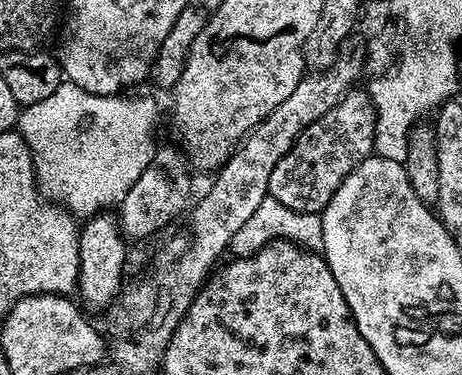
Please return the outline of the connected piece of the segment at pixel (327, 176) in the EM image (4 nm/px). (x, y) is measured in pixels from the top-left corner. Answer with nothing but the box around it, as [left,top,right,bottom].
[269,89,375,212]

